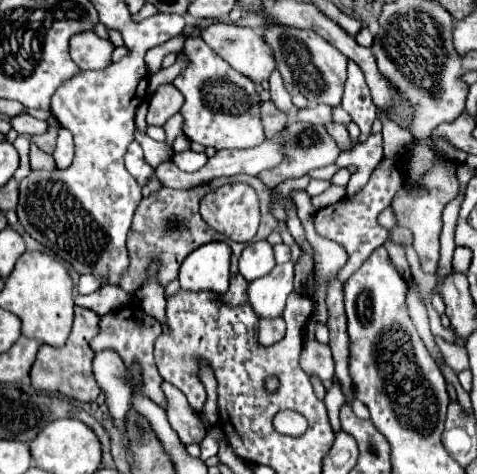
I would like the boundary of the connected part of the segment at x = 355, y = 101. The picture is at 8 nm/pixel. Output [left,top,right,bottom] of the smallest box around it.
[342,62,376,142]

